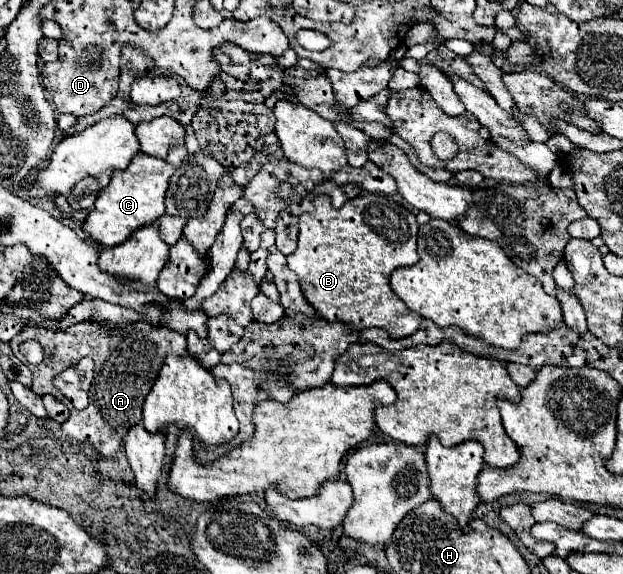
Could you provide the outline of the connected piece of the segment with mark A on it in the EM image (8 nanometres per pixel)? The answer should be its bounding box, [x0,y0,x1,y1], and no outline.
[31,319,187,457]

